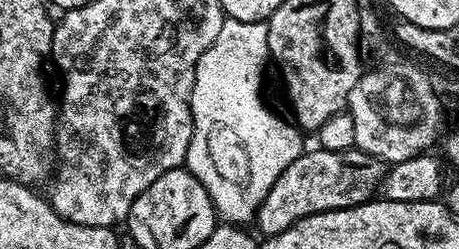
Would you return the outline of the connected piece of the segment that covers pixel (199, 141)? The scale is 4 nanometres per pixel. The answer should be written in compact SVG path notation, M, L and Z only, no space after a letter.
M226 18L223 28L219 28L219 36L215 36L215 44L211 44L211 48L199 56L189 101L193 135L187 148L184 169L191 171L195 180L207 188L207 196L211 196L218 219L222 223L240 227L256 219L263 200L267 200L267 192L271 192L271 184L275 184L275 180L279 180L279 176L283 176L283 172L287 172L289 165L303 152L302 133L288 121L285 123L279 115L272 114L268 104L261 99L261 77L265 74L265 62L267 66L270 61L268 31L265 22Z

